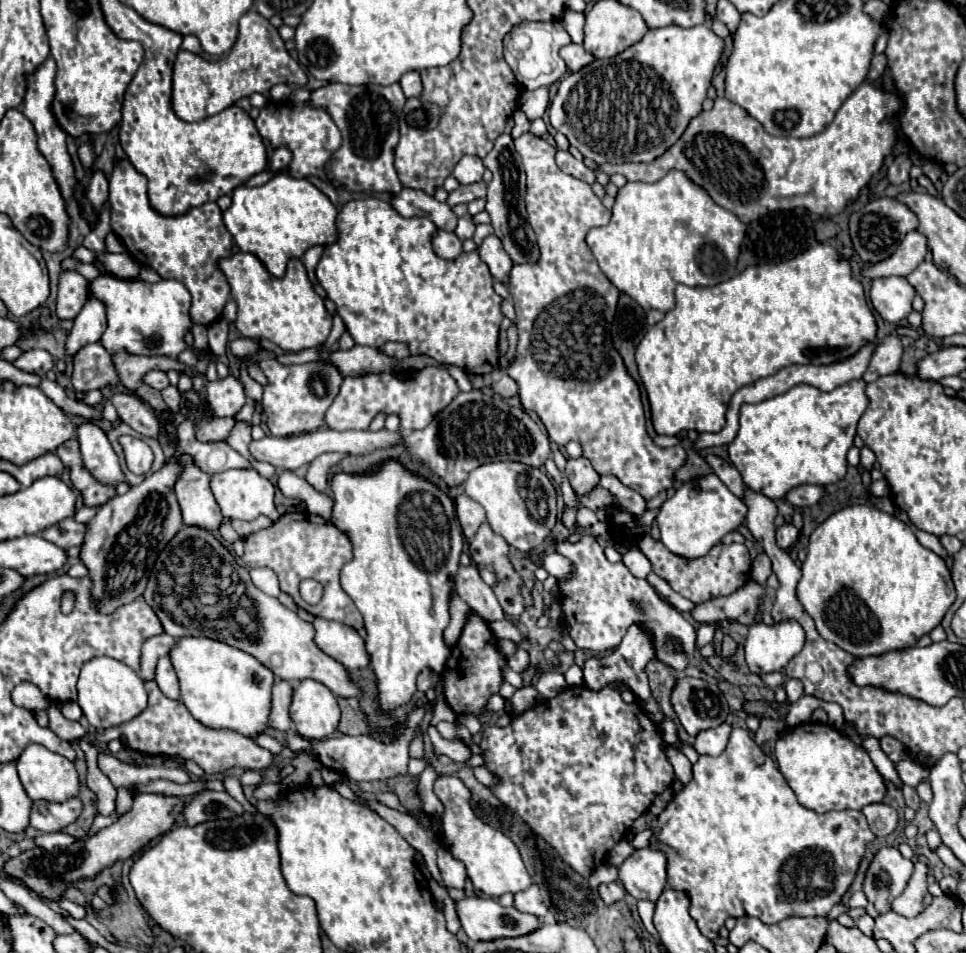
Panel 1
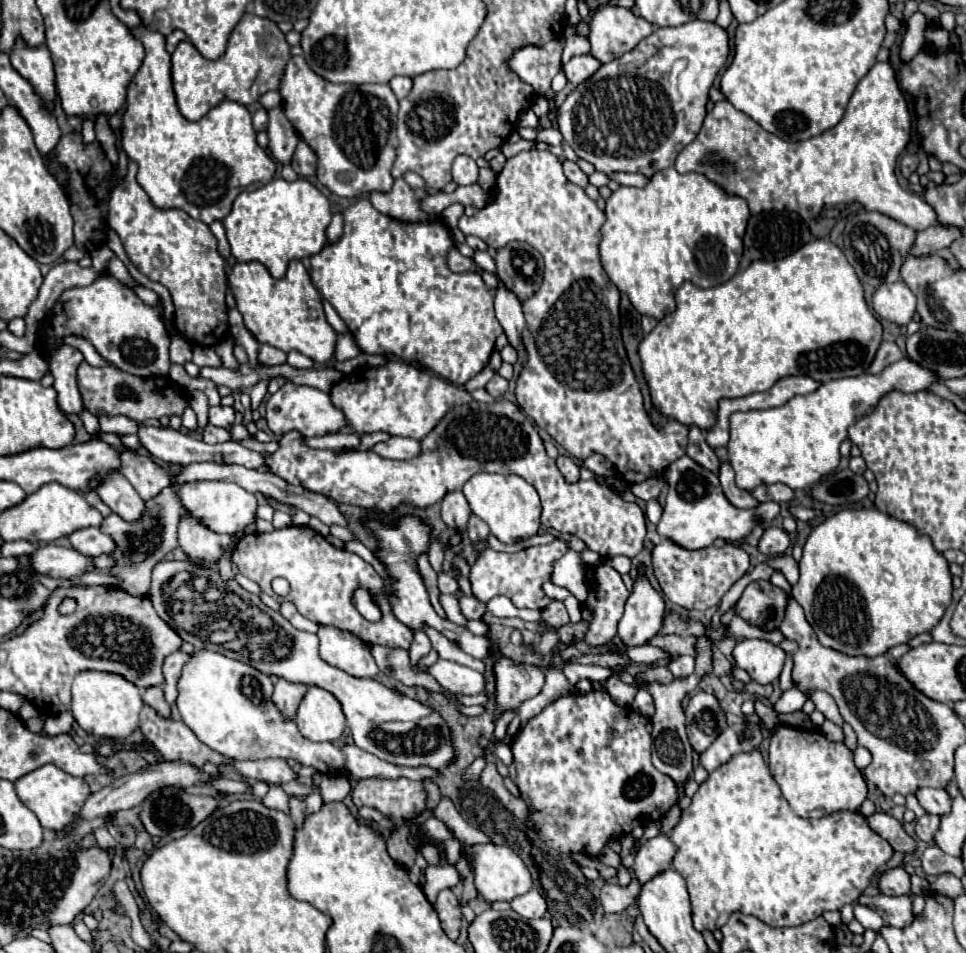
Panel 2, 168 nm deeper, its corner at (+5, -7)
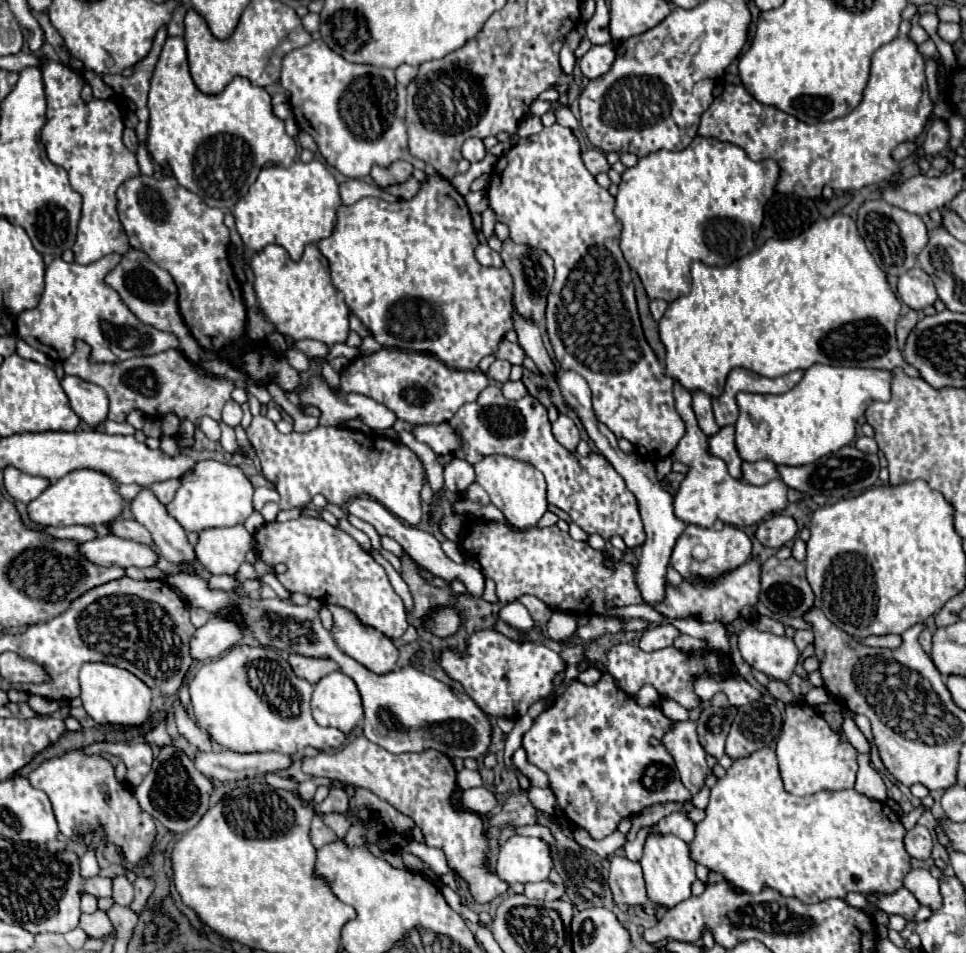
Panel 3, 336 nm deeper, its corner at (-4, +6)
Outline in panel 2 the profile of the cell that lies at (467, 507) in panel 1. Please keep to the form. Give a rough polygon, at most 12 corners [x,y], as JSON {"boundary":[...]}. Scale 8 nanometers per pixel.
{"boundary":[[461,491],[441,501],[441,519],[465,531],[471,509]]}

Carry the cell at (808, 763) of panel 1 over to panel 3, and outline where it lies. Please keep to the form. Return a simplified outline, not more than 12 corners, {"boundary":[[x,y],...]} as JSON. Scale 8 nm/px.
{"boundary":[[806,702],[786,706],[776,756],[796,796],[854,788],[854,746]]}

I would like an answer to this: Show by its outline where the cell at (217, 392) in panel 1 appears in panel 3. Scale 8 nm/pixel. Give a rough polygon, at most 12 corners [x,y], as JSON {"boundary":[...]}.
{"boundary":[[230,400],[222,410],[222,422],[236,428],[242,420],[242,408]]}

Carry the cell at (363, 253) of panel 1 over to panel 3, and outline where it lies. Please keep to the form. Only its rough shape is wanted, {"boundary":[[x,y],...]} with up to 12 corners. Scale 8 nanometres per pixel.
{"boundary":[[430,164],[318,242],[384,348],[476,370],[512,330],[512,276],[476,262]]}

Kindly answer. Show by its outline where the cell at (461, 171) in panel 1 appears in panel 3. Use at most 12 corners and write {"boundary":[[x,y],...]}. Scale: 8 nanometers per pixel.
{"boundary":[[468,138],[462,144],[462,156],[480,162],[486,156],[480,138]]}

